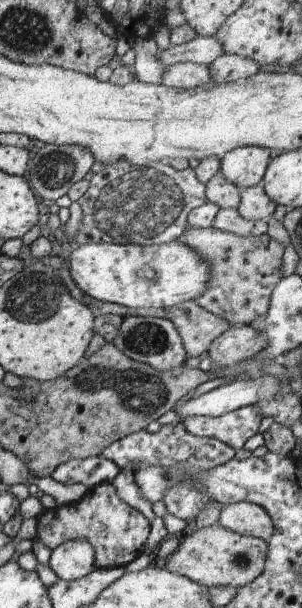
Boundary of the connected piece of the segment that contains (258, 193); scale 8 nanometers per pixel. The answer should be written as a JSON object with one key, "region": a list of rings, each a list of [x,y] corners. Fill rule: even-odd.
{"region":[[[262,183],[243,189],[238,206],[238,212],[244,220],[268,221],[277,204],[266,194]]]}

